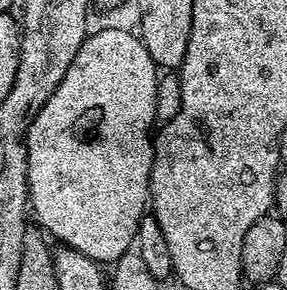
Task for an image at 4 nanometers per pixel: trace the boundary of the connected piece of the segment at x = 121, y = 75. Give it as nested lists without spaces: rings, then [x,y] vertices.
[[[109,27],[106,31],[97,31],[86,38],[85,43],[75,53],[75,61],[71,61],[71,69],[67,69],[67,77],[59,81],[55,93],[47,97],[43,109],[29,124],[29,134],[25,136],[27,145],[27,165],[29,166],[29,206],[34,220],[50,236],[54,235],[58,244],[74,247],[79,253],[91,257],[96,263],[113,265],[122,254],[134,246],[139,229],[139,221],[146,214],[149,201],[149,178],[153,168],[153,140],[151,132],[154,130],[156,117],[156,89],[159,78],[159,68],[153,63],[148,51],[136,34],[124,31],[121,27]]]

